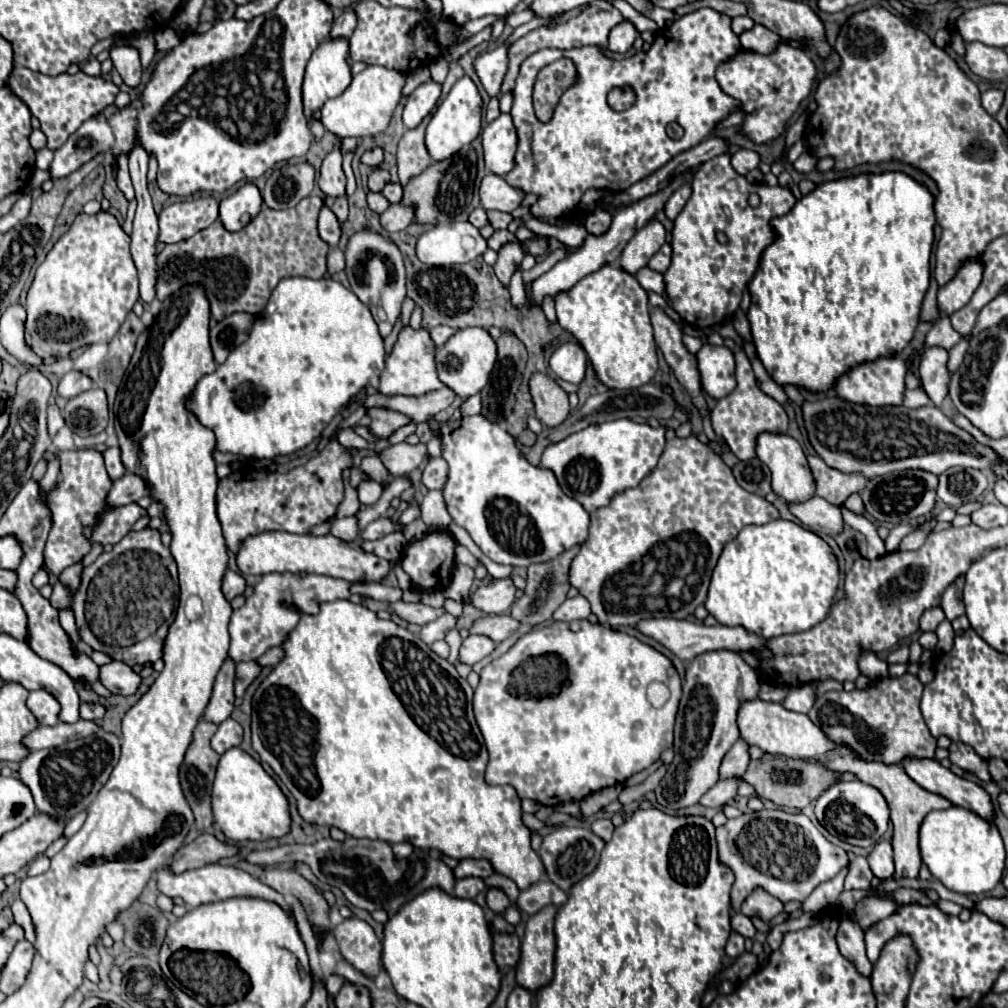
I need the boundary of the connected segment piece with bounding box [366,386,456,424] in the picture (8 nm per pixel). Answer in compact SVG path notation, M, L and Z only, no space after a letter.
M442 388L436 392L428 392L422 398L408 398L408 396L382 396L382 394L374 394L366 398L366 408L372 406L386 406L392 410L398 410L406 416L410 416L416 424L418 422L426 422L430 416L446 410L452 402L456 400L456 394L450 388Z

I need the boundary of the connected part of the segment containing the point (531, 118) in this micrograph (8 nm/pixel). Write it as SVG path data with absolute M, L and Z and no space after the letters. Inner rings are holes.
M700 8L678 18L670 28L658 30L650 50L630 58L606 58L596 46L540 50L526 58L520 66L516 88L512 90L514 106L510 114L520 138L516 168L504 178L526 194L534 192L540 196L532 206L532 214L548 224L554 224L562 216L582 216L582 212L578 212L578 200L590 186L622 192L662 168L676 154L708 138L714 126L724 120L730 110L738 108L738 102L724 94L714 78L718 64L740 50L740 40L732 32L730 22L732 18L712 8ZM558 58L570 58L576 64L580 80L564 92L554 110L554 118L542 124L532 108L534 70ZM616 86L630 86L638 96L636 104L626 112L614 112L606 102L606 94ZM670 122L678 122L684 128L680 140L668 138L666 126ZM526 130L530 130L532 154L536 158L534 172L526 172Z

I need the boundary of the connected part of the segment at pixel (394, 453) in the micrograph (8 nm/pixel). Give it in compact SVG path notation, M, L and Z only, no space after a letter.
M406 442L402 444L394 444L388 450L384 450L380 454L382 464L388 468L390 474L394 476L402 476L402 474L410 474L414 468L418 468L422 464L422 460L426 458L426 444L418 444L418 446L410 446Z

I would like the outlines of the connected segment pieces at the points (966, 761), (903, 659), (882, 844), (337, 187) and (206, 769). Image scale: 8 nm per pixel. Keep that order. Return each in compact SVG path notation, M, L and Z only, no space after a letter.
M952 742L952 746L948 748L950 752L950 762L960 766L962 770L968 770L968 772L974 772L980 780L984 782L992 782L992 776L986 768L986 762L968 746L968 744L962 744L962 742Z
M898 646L896 650L892 650L890 654L888 654L888 662L890 664L906 664L908 662L908 646Z
M880 840L874 850L868 856L870 868L878 878L890 878L894 872L894 852L892 852L892 842L890 840Z
M336 148L332 150L320 168L320 178L318 178L318 186L326 196L338 198L346 194L346 178L342 172L342 152Z
M200 720L198 726L194 728L194 738L186 750L186 756L184 756L184 762L180 766L180 784L182 784L182 790L184 790L184 796L196 816L196 826L200 830L206 830L214 824L214 818L212 818L212 810L210 810L210 794L212 794L212 782L214 782L214 772L216 772L216 766L218 766L218 760L220 760L220 754L214 752L210 748L210 738L214 736L216 732L216 726L206 722L206 720Z

